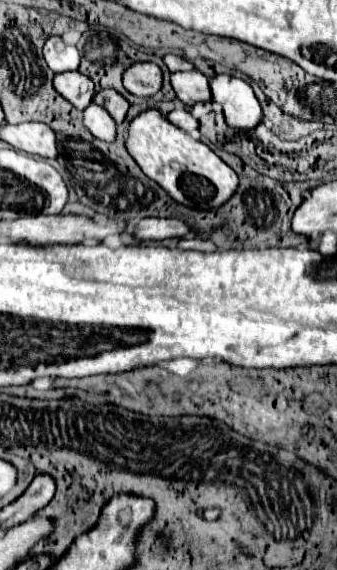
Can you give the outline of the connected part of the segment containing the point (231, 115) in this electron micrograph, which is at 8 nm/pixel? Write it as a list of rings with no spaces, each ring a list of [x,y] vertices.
[[[216,74],[210,80],[212,100],[224,110],[228,126],[252,128],[262,122],[262,108],[254,96],[254,90],[242,78],[230,74]]]

